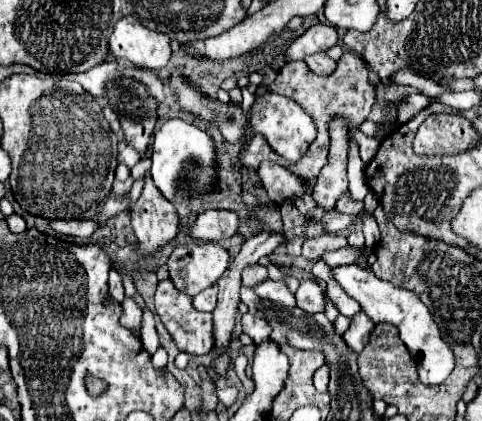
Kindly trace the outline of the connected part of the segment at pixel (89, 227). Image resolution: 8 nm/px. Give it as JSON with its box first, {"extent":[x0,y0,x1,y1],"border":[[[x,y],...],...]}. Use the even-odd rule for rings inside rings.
{"extent":[50,220,96,238],"border":[[[50,220],[50,228],[62,236],[88,238],[96,230],[96,220]]]}

